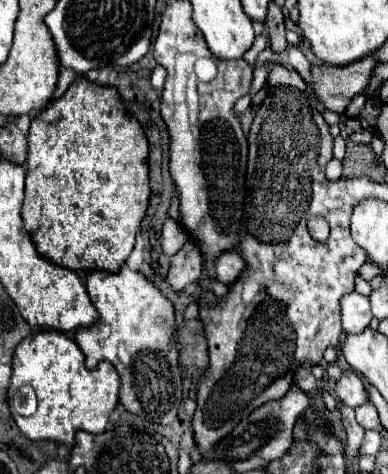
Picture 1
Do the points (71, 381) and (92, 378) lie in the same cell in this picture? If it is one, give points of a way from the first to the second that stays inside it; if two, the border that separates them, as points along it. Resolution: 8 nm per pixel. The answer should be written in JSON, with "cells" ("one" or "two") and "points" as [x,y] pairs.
{"cells":"one","points":[[82,382]]}

